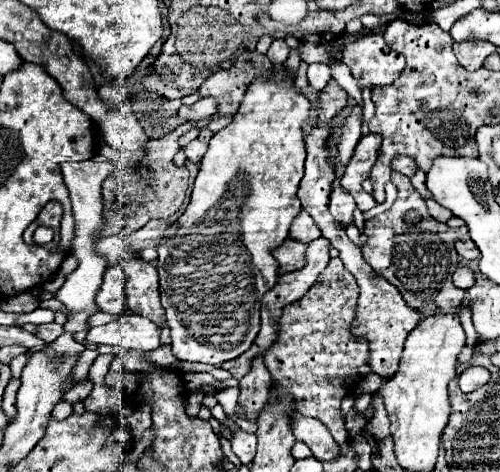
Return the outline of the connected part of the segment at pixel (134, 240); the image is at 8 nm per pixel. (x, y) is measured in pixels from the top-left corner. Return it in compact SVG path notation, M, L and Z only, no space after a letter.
M149 221L145 227L133 233L117 233L111 237L101 239L101 253L105 253L105 261L109 261L109 267L121 265L121 257L129 257L133 253L135 257L141 257L145 261L155 261L157 257L157 243L161 243L161 233L169 229L169 221Z

